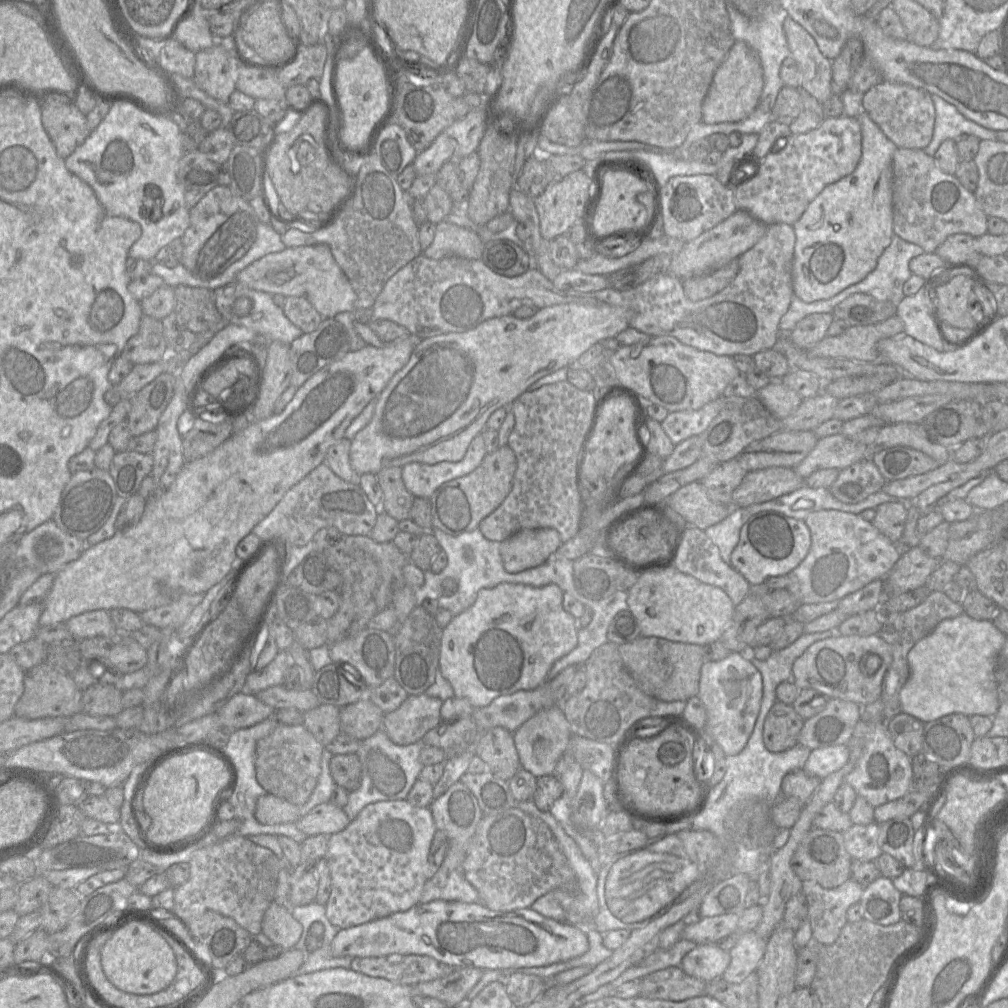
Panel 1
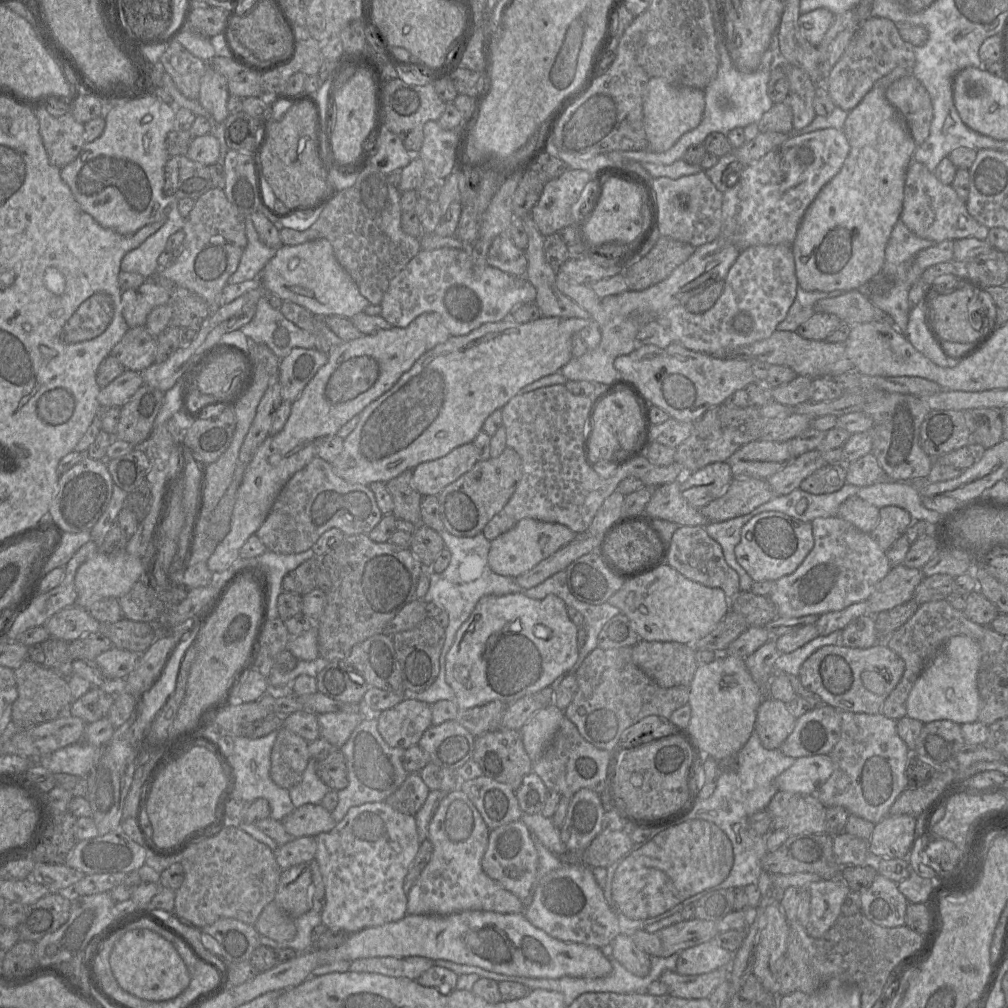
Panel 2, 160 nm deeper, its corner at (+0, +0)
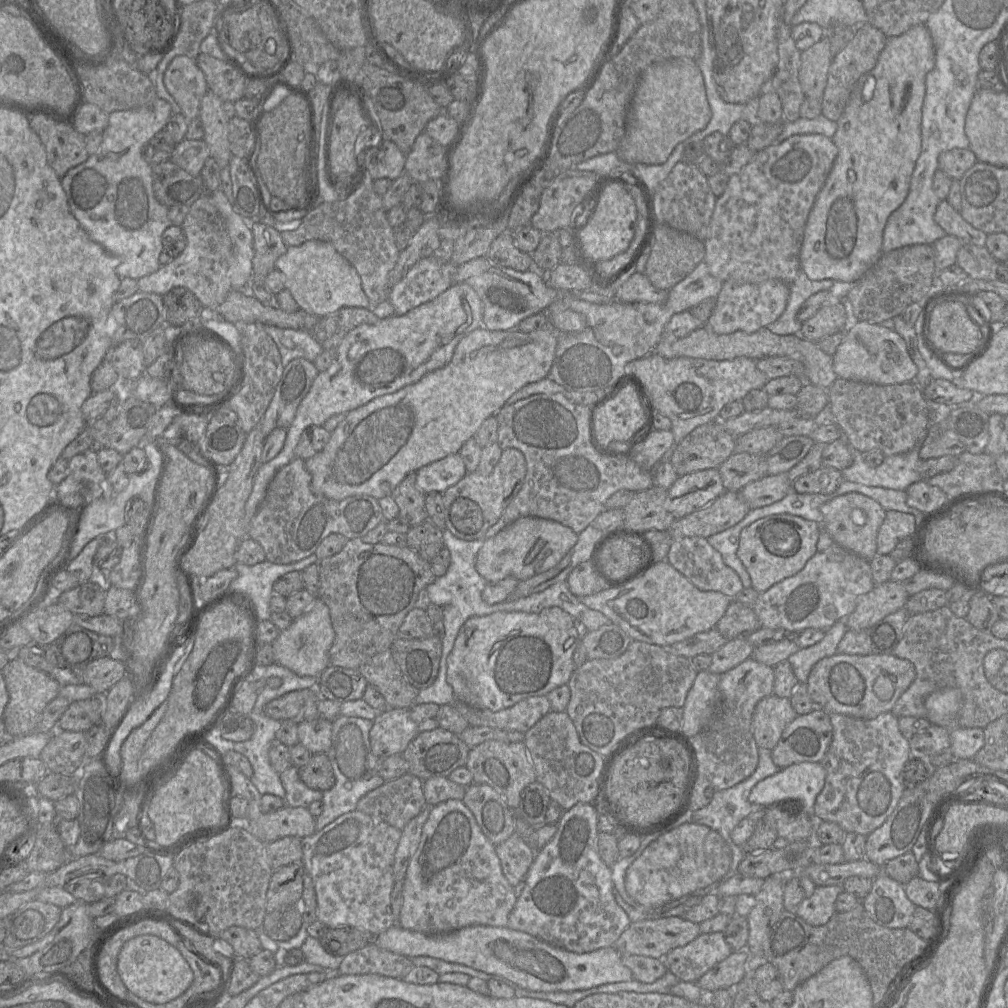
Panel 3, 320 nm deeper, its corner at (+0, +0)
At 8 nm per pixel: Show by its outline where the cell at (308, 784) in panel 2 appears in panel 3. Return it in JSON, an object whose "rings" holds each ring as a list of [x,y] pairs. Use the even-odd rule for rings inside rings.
{"rings":[[[291,766],[280,773],[280,779],[286,792],[286,805],[308,808],[314,801],[322,800],[323,791],[309,788],[299,777],[299,767]]]}

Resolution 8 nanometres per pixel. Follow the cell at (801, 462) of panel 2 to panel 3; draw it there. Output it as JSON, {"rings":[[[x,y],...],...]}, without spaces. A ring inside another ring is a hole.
{"rings":[[[787,473],[766,475],[747,484],[739,492],[749,507],[755,509],[783,499],[792,490],[792,484]]]}

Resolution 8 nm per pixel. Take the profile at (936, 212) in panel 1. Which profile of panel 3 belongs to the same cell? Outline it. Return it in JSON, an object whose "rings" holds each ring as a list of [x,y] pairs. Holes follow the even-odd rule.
{"rings":[[[947,199],[939,202],[934,219],[948,235],[956,236],[964,243],[986,246],[988,234],[968,223]]]}

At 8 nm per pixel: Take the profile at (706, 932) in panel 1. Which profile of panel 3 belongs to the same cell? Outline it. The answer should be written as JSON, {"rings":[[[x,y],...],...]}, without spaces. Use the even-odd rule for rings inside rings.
{"rings":[[[662,917],[632,922],[614,946],[621,954],[663,959],[671,950],[682,947],[700,935],[698,923],[684,917]]]}

